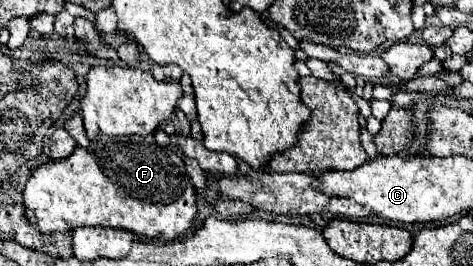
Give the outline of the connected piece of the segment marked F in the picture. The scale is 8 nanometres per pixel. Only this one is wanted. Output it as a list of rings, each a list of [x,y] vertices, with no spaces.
[[[100,137],[88,149],[76,147],[66,161],[50,161],[34,169],[24,187],[26,217],[42,233],[72,231],[76,227],[114,227],[146,239],[174,241],[184,235],[198,213],[196,191],[184,169],[184,161],[170,147],[160,147],[154,137]]]

